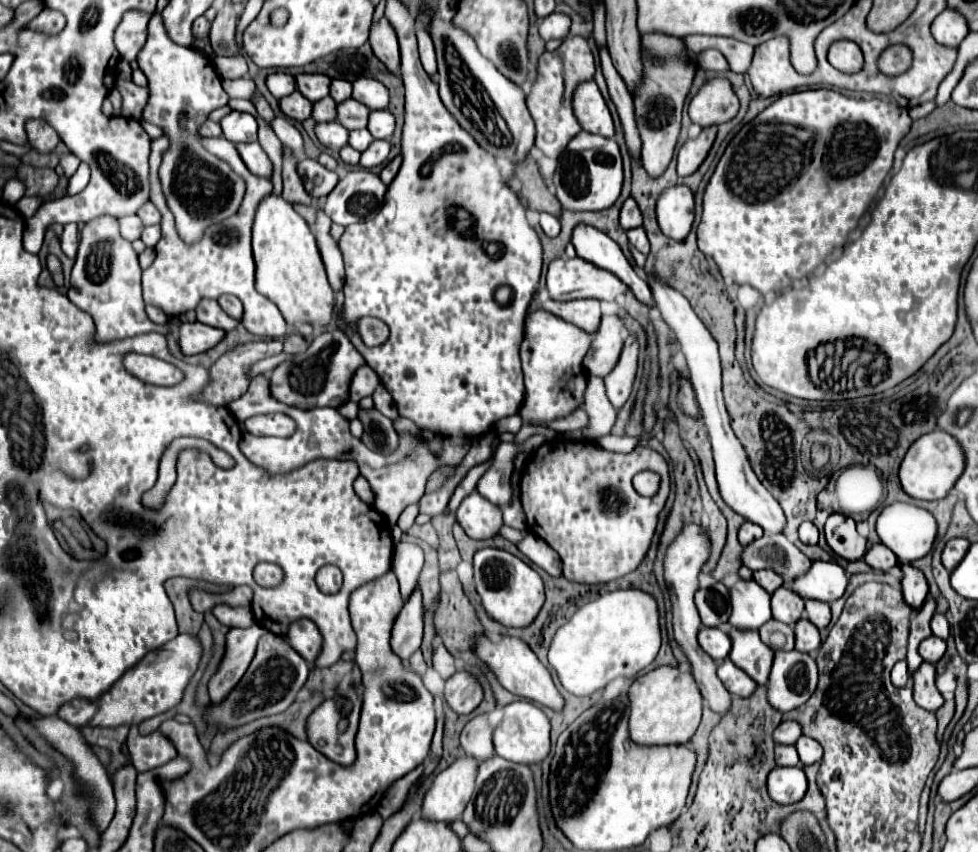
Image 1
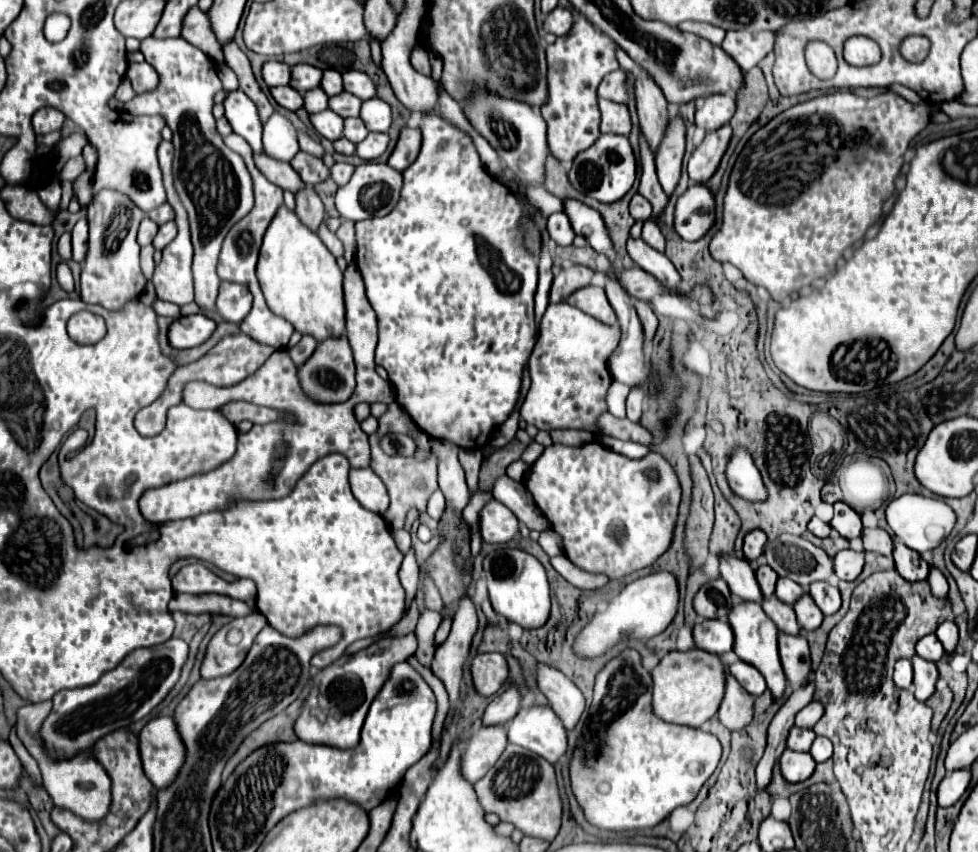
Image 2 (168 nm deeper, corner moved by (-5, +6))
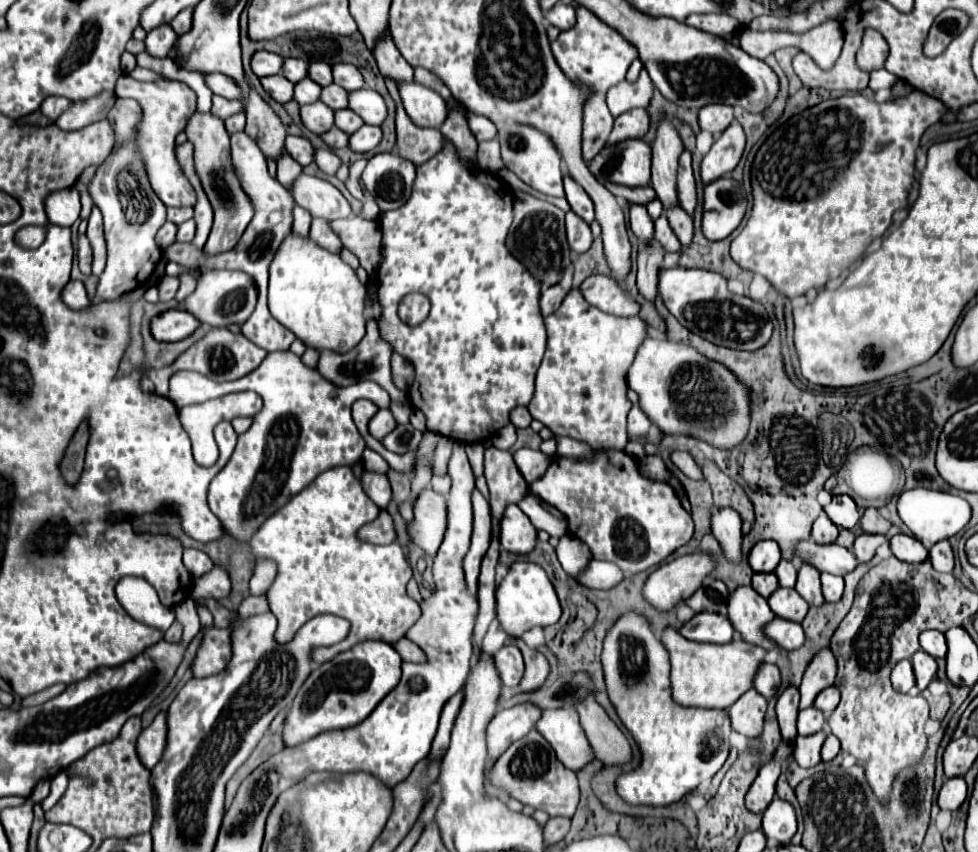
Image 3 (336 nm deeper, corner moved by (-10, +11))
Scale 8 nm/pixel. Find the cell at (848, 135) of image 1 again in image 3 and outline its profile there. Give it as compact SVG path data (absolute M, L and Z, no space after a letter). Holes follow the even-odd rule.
M913 90L909 96L903 96L899 100L887 100L887 102L873 102L861 94L845 94L841 98L835 100L825 100L813 108L803 110L801 114L793 116L789 122L785 122L783 126L779 126L767 140L765 144L759 148L755 162L753 162L753 170L751 170L751 184L753 184L753 212L751 218L743 224L739 236L733 240L731 244L731 258L743 268L743 270L751 270L755 274L765 276L779 292L783 292L789 298L801 296L811 288L823 288L831 278L837 278L843 270L847 270L865 250L867 246L875 240L881 238L887 228L893 222L893 214L901 208L907 208L907 198L909 192L913 188L915 182L915 150L919 148L919 140L923 136L923 132L941 120L941 116L945 114L945 106L923 94L921 90Z

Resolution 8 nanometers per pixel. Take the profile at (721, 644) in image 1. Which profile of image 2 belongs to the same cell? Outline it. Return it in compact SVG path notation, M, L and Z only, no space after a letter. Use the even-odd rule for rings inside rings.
M706 619L704 623L694 627L694 643L698 649L704 649L716 655L732 651L732 645L734 645L732 627L726 621Z

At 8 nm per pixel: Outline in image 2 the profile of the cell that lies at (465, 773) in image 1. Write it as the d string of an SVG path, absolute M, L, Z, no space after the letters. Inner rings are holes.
M480 727L476 735L472 735L462 751L460 773L462 777L474 785L480 781L486 771L498 761L502 751L506 749L506 727Z

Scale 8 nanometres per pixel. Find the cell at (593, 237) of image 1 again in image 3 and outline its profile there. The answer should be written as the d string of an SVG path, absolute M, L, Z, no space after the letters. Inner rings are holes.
M567 172L563 176L563 182L565 182L565 194L567 194L567 202L571 210L579 214L587 224L591 224L591 218L595 218L595 210L593 210L593 202L589 194Z

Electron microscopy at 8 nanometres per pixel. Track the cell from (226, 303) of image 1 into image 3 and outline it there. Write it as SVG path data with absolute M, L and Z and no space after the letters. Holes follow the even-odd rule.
M209 270L209 272L201 272L193 294L185 298L183 308L189 314L193 314L201 324L221 328L231 324L241 326L255 310L255 302L257 302L257 288L249 274L239 270Z

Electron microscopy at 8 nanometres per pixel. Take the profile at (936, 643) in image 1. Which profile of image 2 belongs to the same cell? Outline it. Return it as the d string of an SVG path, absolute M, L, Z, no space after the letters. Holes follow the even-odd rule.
M934 633L930 635L924 635L918 645L916 645L916 653L922 657L922 659L928 659L928 661L940 661L944 657L944 649L942 649L942 643L938 641L938 637Z

